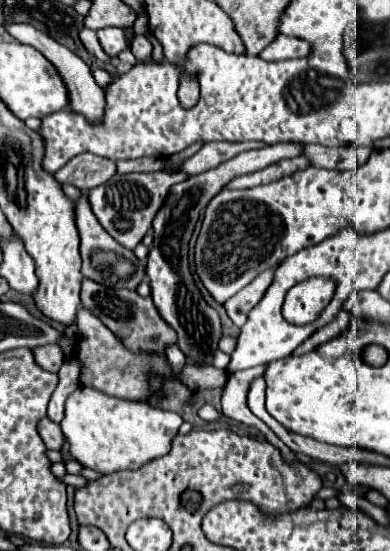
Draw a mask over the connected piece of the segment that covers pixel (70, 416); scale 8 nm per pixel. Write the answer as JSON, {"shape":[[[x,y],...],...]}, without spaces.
{"shape":[[[79,387],[65,403],[65,417],[61,421],[63,435],[71,445],[71,455],[89,469],[99,473],[113,473],[123,469],[139,469],[145,463],[167,455],[183,419],[145,401],[127,401],[109,397],[93,387]]]}

